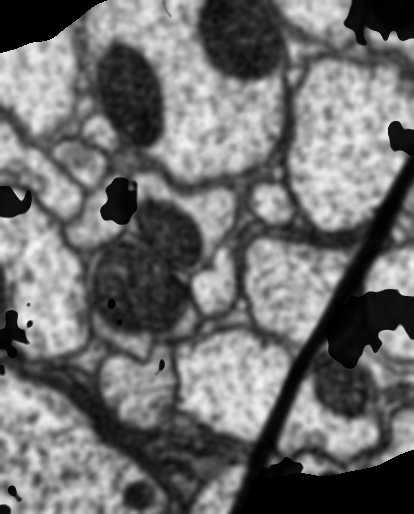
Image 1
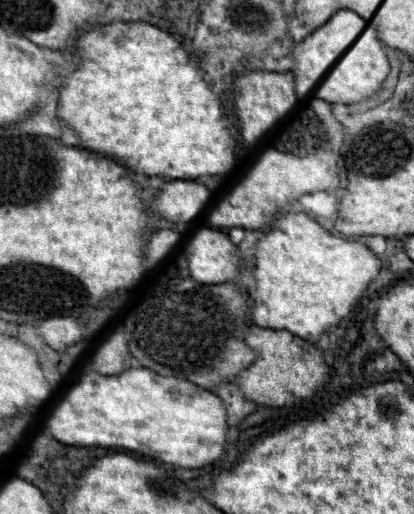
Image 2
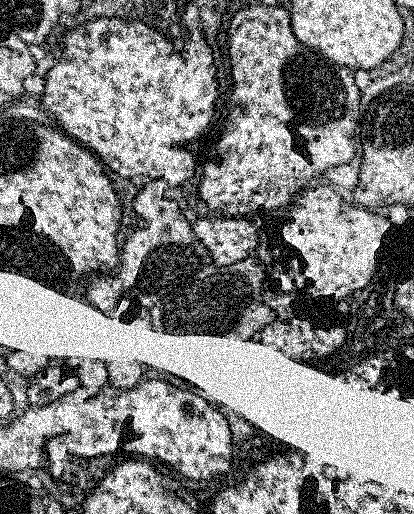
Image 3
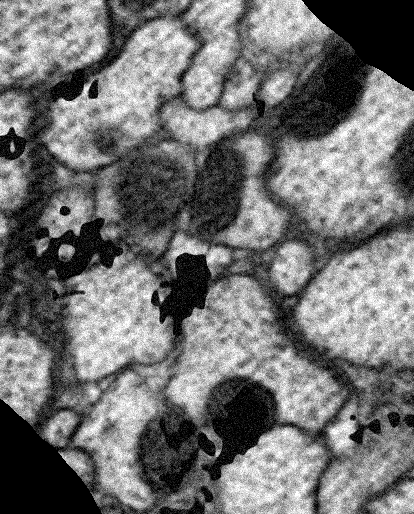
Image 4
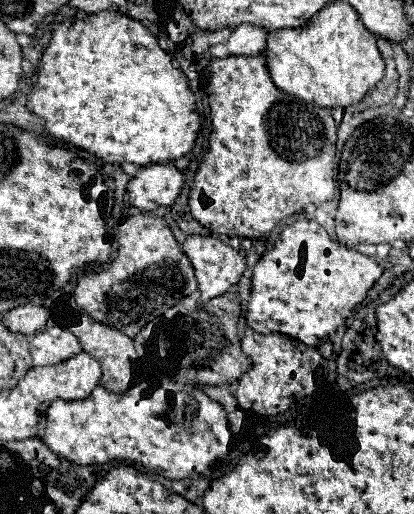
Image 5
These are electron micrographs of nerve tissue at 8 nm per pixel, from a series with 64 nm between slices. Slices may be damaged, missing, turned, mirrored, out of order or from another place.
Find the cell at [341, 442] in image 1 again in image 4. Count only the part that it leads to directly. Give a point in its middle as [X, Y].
[141, 452]

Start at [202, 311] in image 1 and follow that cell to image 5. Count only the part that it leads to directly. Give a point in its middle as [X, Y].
[218, 267]

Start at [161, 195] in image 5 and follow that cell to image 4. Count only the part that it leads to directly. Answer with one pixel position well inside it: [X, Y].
[292, 266]

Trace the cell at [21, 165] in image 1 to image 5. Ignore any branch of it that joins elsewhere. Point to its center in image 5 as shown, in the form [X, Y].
[14, 415]

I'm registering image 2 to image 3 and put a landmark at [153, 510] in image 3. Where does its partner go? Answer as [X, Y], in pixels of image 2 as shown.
[137, 505]

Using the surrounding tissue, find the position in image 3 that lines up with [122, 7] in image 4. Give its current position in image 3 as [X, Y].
[78, 483]

